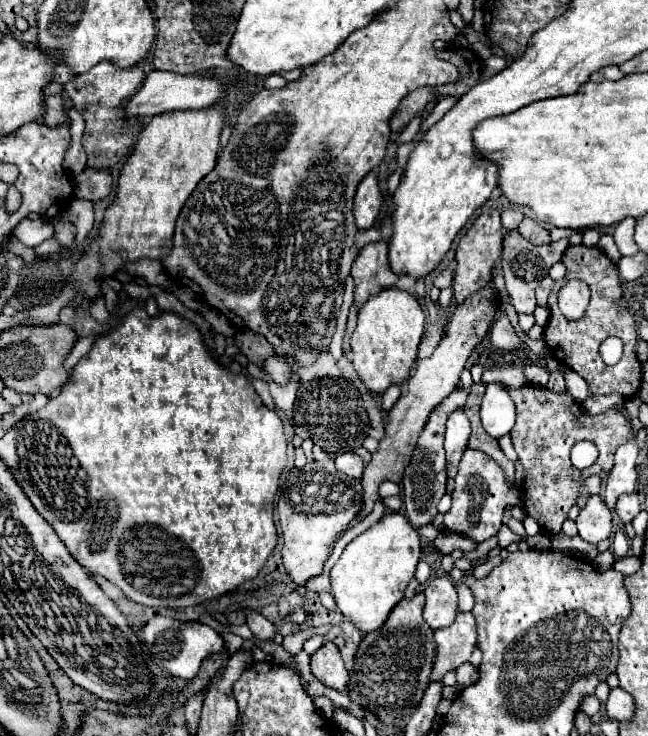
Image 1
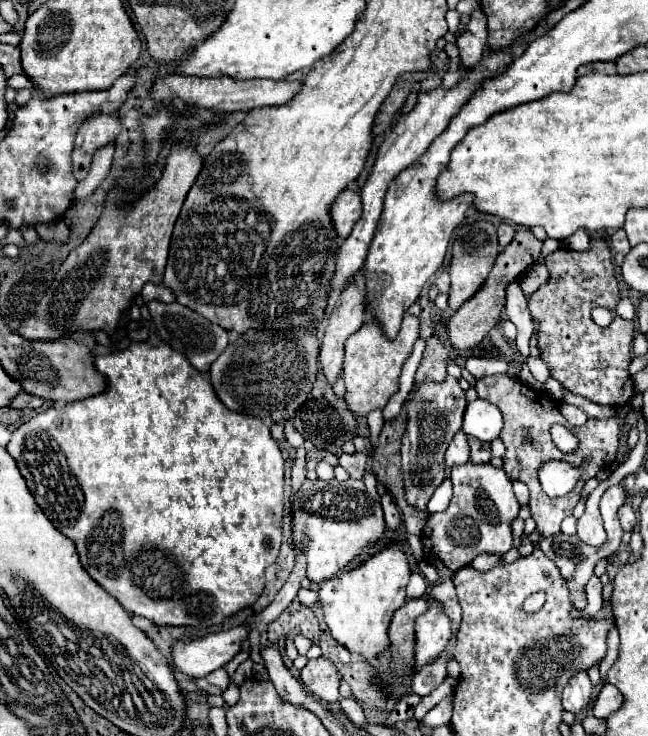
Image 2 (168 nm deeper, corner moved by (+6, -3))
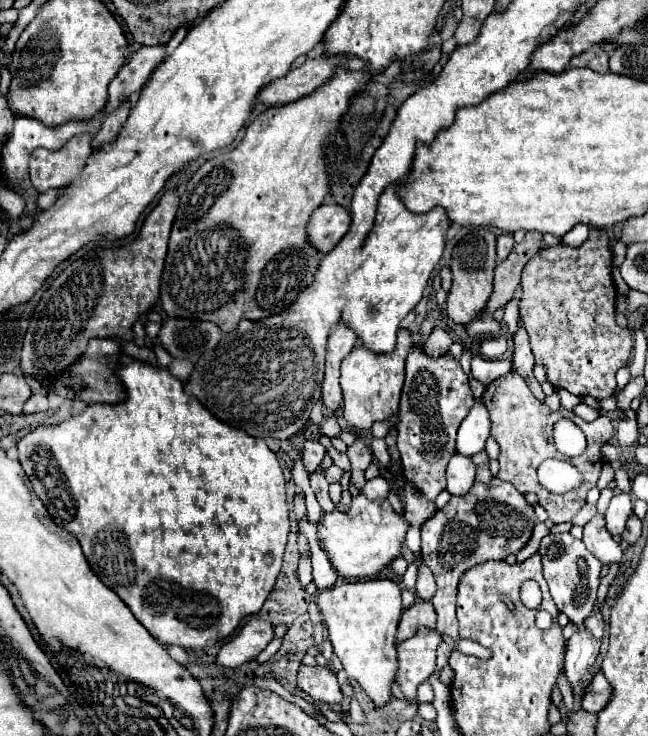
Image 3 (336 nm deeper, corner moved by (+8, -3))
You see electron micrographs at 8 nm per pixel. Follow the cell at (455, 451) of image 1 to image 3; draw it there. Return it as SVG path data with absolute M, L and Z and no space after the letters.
M455 453L447 465L447 491L451 495L467 495L475 483L475 465L469 457Z

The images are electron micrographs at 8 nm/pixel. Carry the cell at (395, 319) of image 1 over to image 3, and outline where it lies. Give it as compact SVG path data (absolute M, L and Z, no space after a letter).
M401 329L399 347L393 353L375 355L365 347L353 349L341 365L341 389L343 389L343 417L355 427L369 431L375 421L389 421L399 413L399 397L405 379L405 357L411 351L411 331Z

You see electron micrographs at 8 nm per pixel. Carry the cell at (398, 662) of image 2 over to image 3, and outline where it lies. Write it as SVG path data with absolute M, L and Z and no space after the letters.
M415 601L401 615L399 629L397 629L397 641L409 639L411 635L415 635L419 627L435 627L435 621L437 621L435 607L429 601Z

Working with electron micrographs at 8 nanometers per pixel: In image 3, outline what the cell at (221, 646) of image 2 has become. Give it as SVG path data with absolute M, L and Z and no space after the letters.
M253 617L235 637L225 643L217 655L221 667L241 667L247 661L253 661L273 639L273 625L269 621Z

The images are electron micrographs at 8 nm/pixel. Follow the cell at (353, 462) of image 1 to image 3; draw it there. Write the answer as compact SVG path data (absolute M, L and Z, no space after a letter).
M357 439L353 445L349 445L347 455L349 455L349 459L351 459L351 479L349 479L349 483L355 485L355 487L361 491L363 485L365 485L363 473L365 473L365 469L367 469L367 467L371 465L371 461L373 461L371 449L369 449L361 439Z

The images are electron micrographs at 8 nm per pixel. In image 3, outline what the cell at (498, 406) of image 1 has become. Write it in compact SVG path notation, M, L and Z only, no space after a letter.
M477 401L459 427L457 451L465 457L473 457L473 455L481 453L485 449L485 441L489 437L489 431L491 431L489 413L483 407L483 403Z

